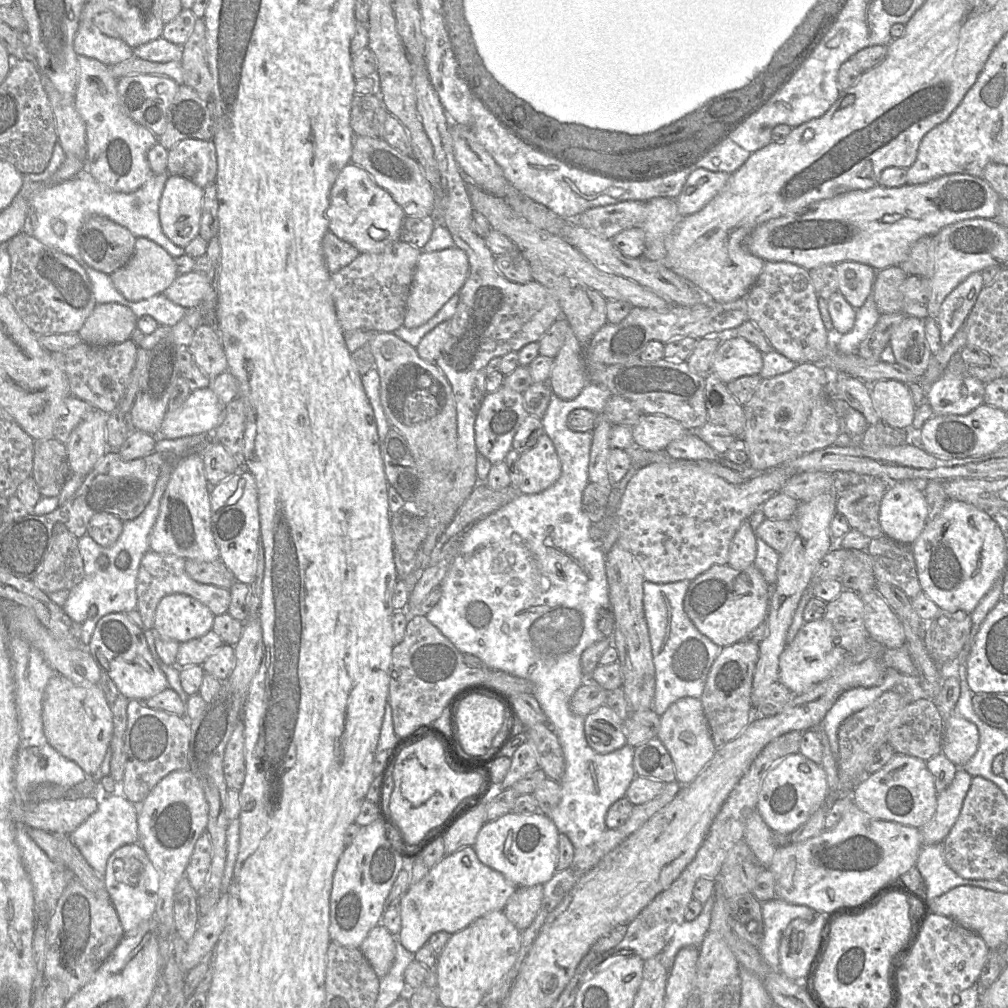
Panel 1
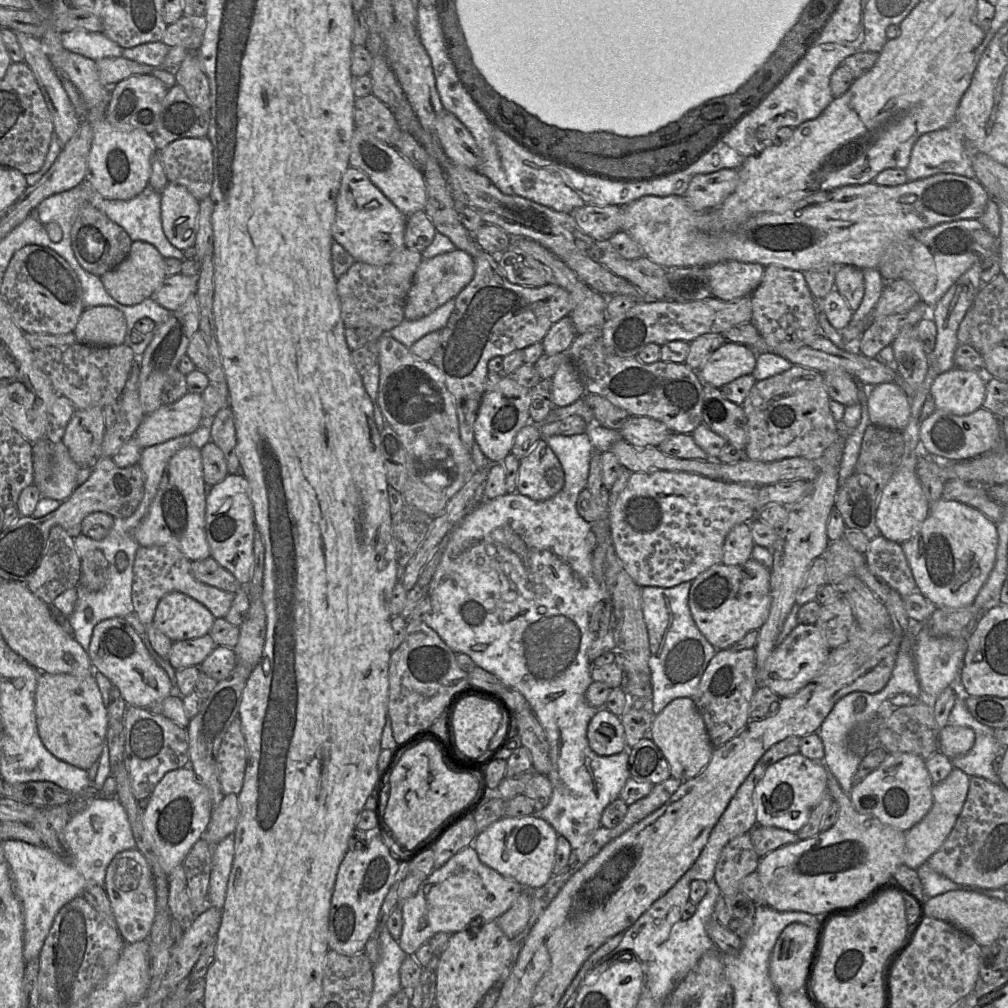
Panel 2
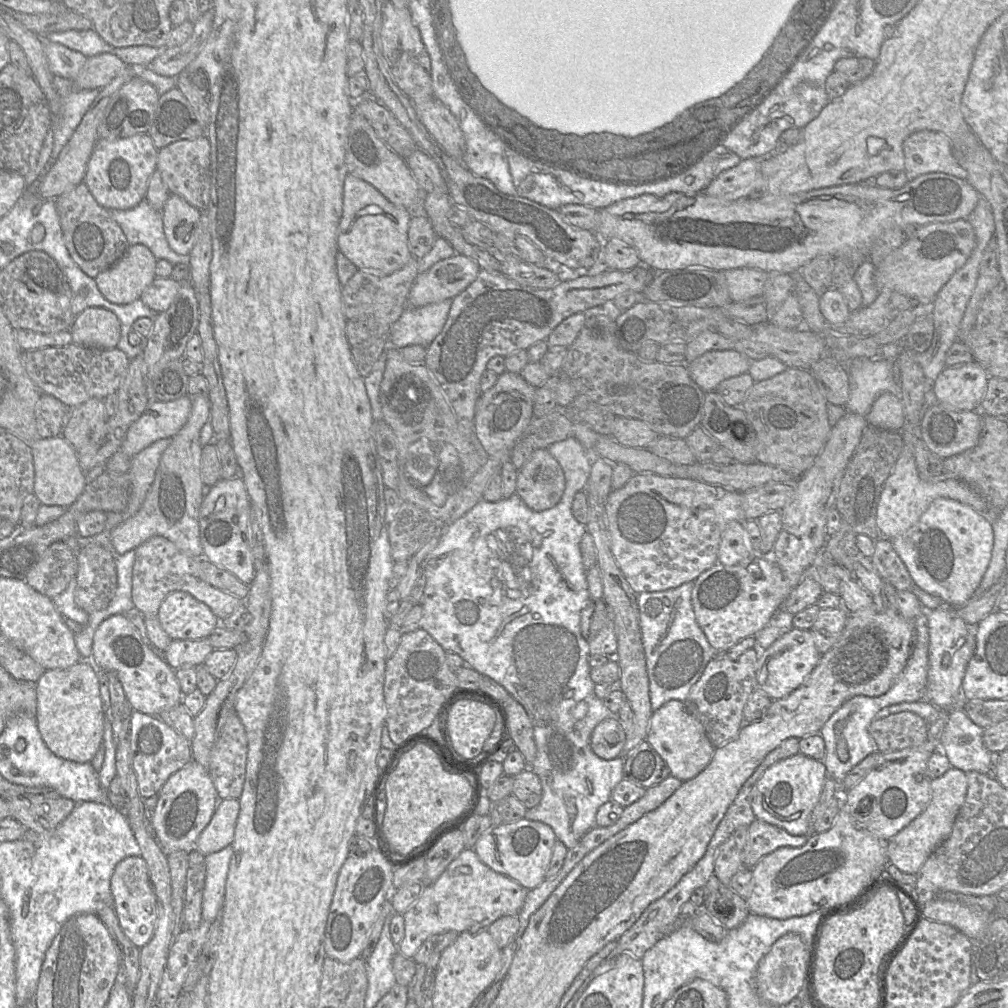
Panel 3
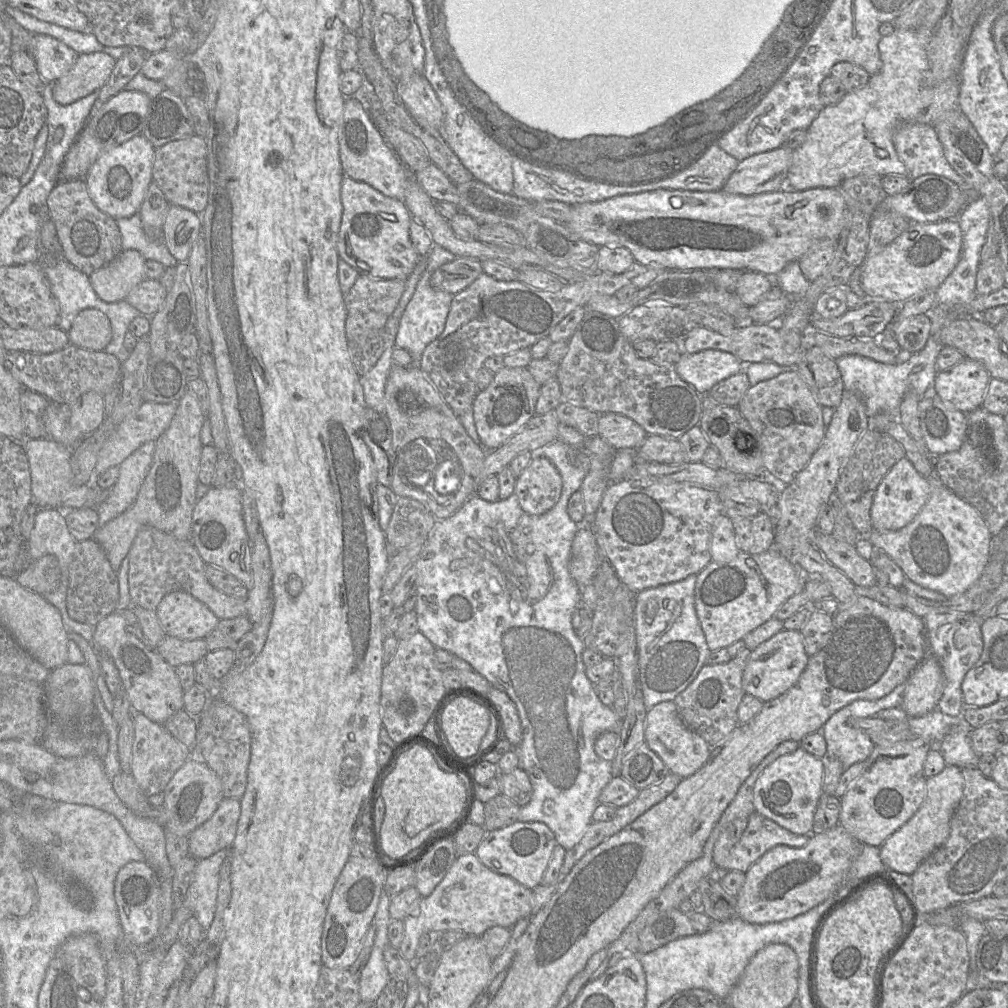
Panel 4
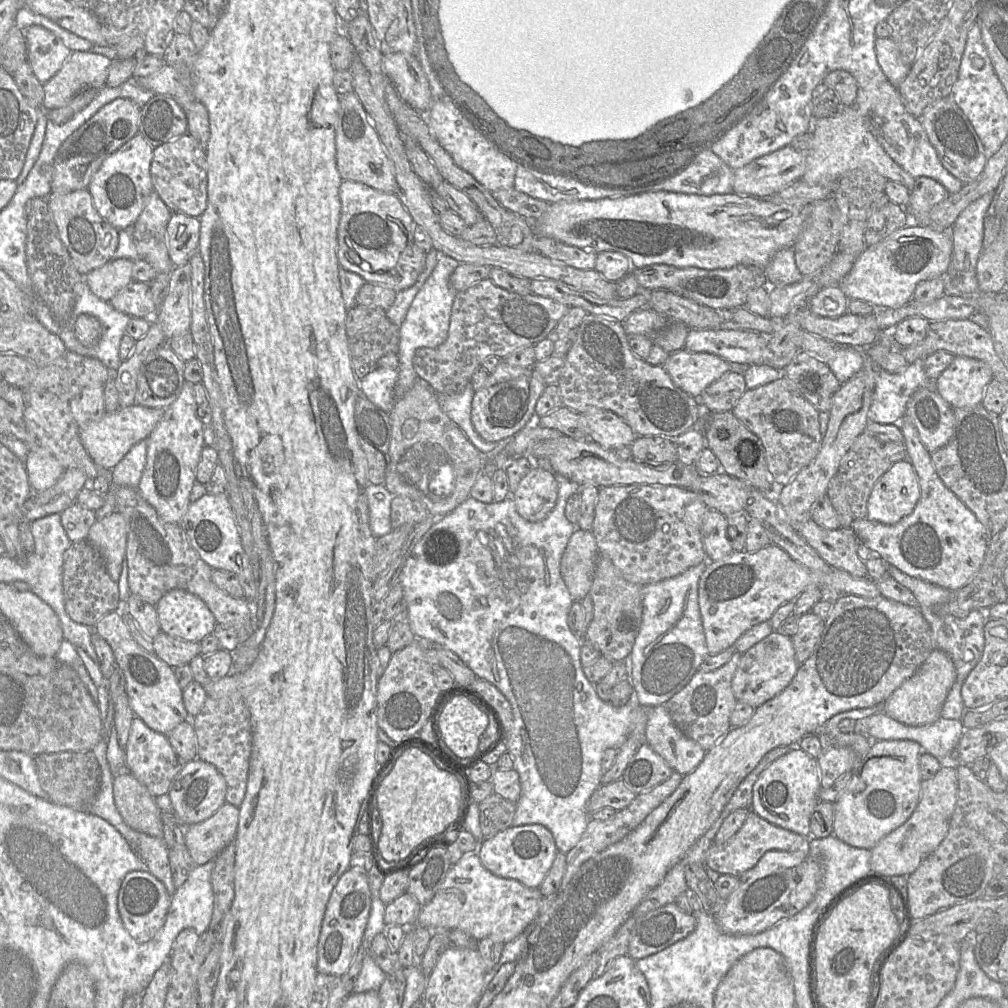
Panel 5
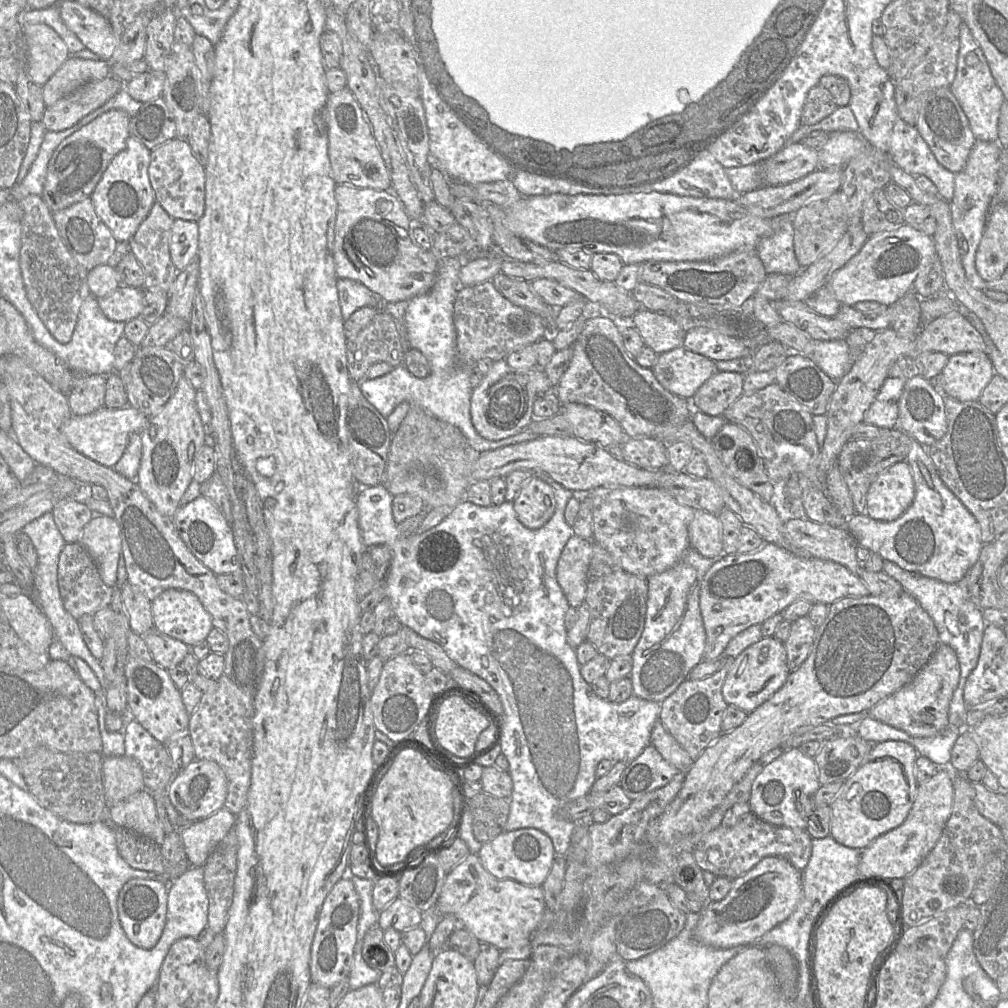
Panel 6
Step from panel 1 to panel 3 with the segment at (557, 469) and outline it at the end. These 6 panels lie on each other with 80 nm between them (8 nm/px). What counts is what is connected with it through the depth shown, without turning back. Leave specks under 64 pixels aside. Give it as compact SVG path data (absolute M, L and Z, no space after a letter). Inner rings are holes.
M545 448L533 451L530 459L519 469L516 483L516 495L534 511L543 511L554 507L565 490L564 472L557 460Z

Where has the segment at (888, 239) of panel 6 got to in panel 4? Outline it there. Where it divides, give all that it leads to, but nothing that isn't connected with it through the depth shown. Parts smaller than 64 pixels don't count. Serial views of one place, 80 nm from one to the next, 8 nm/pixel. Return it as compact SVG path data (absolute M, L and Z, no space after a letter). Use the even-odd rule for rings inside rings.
M957 219L911 223L908 230L876 254L868 254L861 270L861 287L873 301L902 304L925 291L936 290L955 268L962 250Z

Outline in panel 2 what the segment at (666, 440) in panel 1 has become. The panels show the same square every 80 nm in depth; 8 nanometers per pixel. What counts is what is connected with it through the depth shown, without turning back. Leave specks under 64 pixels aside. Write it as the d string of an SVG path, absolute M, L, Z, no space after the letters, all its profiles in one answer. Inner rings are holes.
M631 416L619 432L623 440L637 448L657 448L672 434L662 422L642 416Z

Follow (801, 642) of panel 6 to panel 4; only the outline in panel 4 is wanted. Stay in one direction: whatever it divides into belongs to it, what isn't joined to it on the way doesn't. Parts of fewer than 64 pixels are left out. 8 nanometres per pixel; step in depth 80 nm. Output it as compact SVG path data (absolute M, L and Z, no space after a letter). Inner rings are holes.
M813 611L807 623L800 630L806 654L816 655L829 641L833 627L833 616Z

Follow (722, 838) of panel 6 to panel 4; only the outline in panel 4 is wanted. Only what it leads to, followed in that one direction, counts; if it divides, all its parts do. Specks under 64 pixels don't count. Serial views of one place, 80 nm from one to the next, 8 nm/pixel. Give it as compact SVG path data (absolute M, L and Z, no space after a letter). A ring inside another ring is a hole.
M754 811L739 841L725 859L725 870L747 872L768 850L777 845L801 848L809 841L807 835L794 834L776 822Z

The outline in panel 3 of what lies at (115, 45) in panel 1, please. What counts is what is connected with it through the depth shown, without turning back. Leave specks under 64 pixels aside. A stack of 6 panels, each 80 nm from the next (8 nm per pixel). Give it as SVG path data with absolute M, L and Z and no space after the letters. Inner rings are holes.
M93 28L87 30L52 32L41 38L62 44L82 53L86 57L101 53L112 53L114 49L114 47L105 42Z

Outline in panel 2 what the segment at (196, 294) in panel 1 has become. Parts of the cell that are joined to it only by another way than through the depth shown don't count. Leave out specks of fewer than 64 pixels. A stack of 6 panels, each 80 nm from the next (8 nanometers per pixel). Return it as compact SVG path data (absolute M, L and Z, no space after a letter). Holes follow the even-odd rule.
M176 274L165 278L163 284L150 298L170 312L180 307L187 298L196 293L198 275Z

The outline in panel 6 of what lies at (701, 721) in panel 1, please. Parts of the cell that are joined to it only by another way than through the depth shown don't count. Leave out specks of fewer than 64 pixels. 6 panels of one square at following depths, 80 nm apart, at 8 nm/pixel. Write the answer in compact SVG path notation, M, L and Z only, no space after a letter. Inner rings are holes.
M660 719L653 726L651 744L667 762L679 771L686 772L694 762L688 752L666 730Z

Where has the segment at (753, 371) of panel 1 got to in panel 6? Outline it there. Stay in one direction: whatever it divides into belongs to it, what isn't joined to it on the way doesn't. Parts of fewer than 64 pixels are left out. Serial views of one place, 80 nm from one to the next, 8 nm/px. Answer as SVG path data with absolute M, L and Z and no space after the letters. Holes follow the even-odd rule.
M683 346L659 354L651 370L666 390L687 400L717 372L714 361Z

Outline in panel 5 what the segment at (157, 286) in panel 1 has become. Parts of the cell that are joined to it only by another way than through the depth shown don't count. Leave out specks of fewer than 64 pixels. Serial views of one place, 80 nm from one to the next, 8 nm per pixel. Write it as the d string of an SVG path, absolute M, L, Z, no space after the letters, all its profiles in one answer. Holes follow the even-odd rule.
M114 259L87 273L85 281L96 297L109 302L119 290L133 281L132 267L130 259Z

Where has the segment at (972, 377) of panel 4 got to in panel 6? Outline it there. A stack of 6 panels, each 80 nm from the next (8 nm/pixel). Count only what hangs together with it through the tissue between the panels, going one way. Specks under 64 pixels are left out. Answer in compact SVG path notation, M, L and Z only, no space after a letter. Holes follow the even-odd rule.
M966 352L949 356L941 373L944 394L960 401L978 401L995 375L993 364L984 352Z

